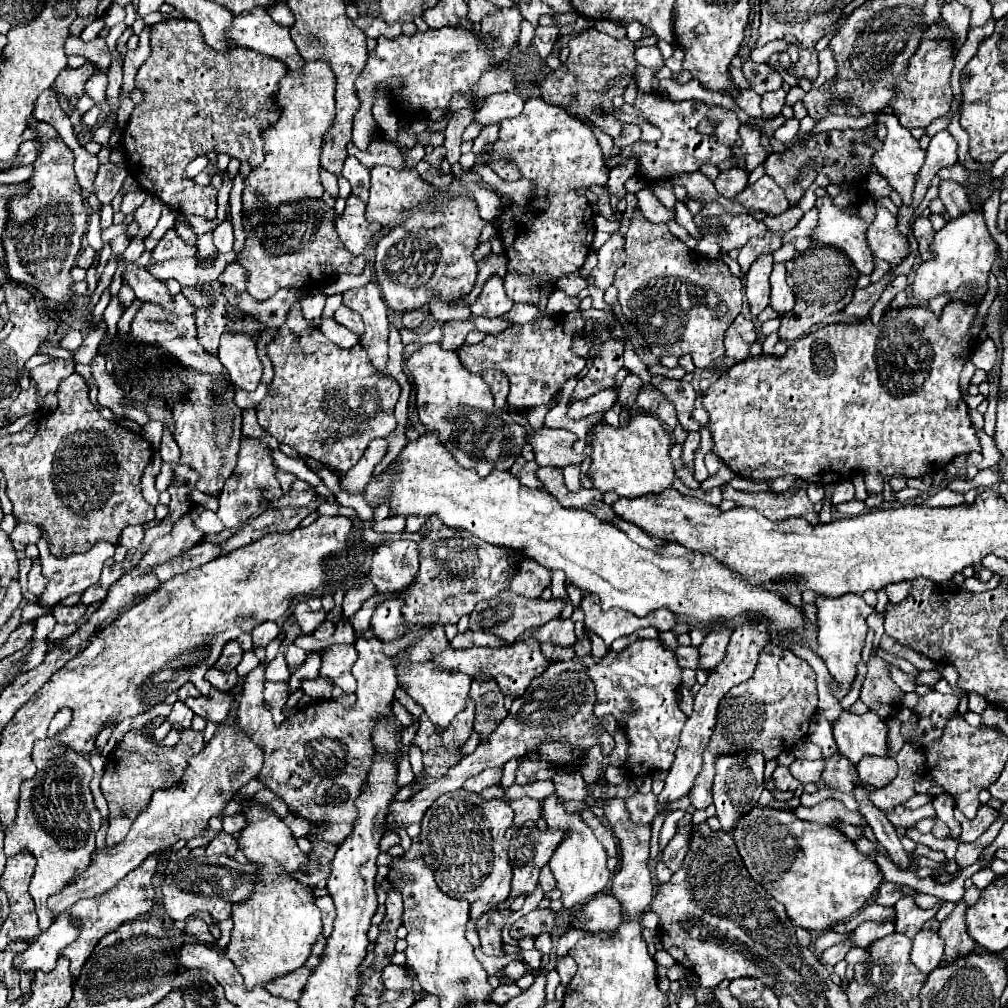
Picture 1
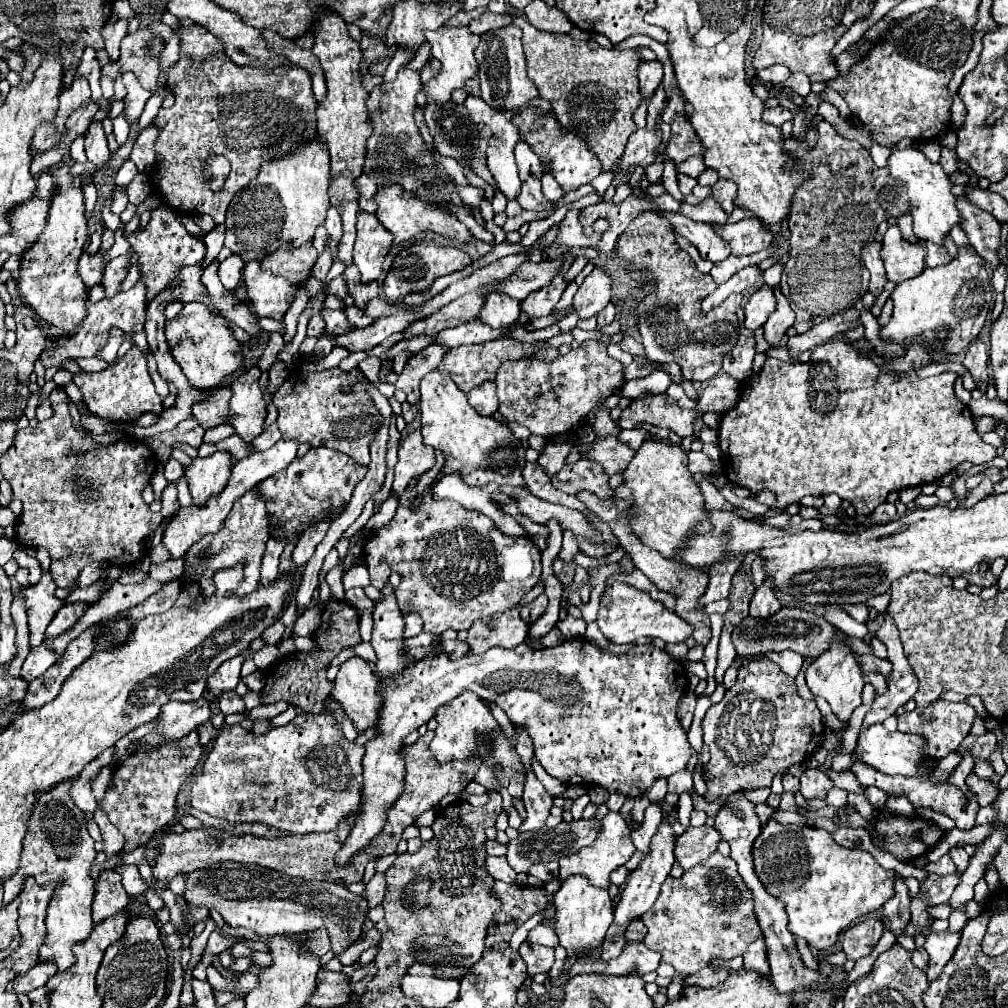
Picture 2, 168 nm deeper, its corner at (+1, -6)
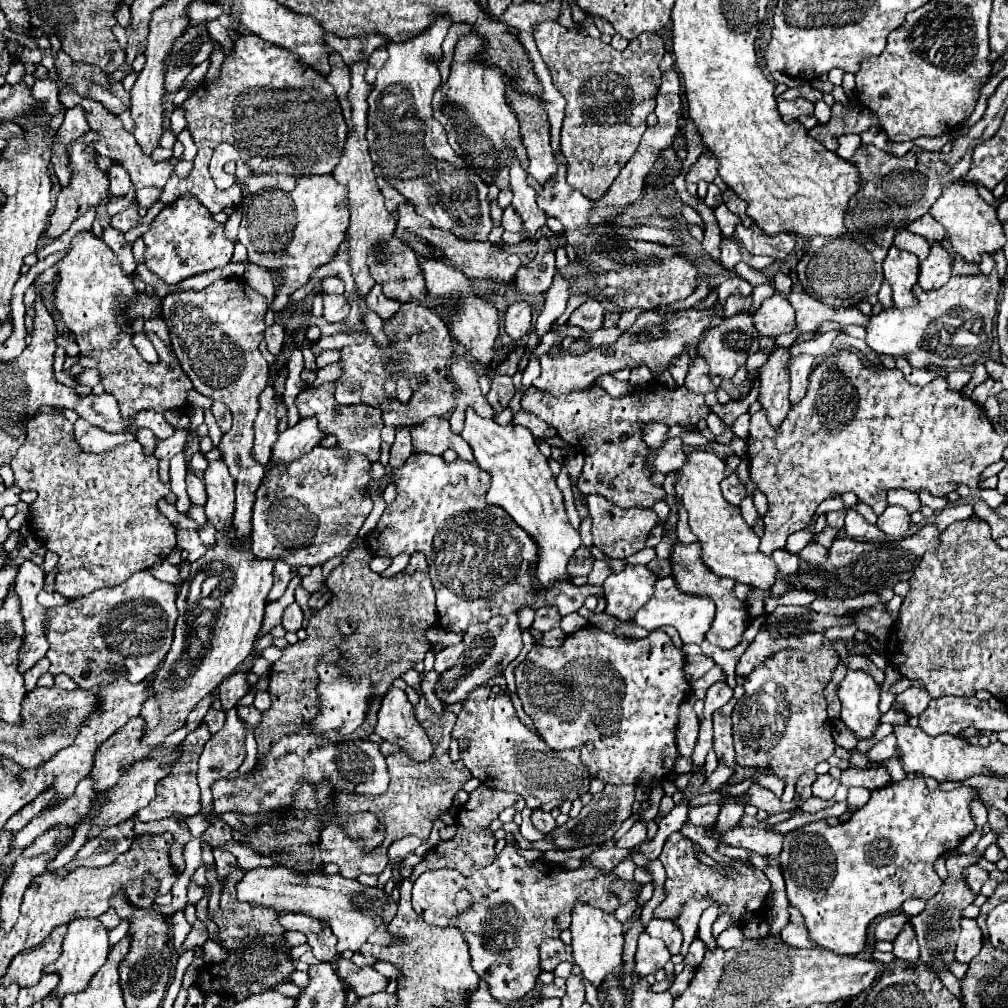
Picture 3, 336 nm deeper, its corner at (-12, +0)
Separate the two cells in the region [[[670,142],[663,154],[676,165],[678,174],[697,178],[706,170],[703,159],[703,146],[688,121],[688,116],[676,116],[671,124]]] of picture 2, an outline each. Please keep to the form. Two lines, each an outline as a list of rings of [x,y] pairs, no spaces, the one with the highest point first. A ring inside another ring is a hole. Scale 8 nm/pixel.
[[[676,116],[671,124],[670,142],[663,154],[673,163],[679,164],[689,158],[689,155],[703,155],[703,146],[688,121],[688,116]]]
[[[689,155],[687,160],[675,165],[678,174],[686,174],[691,176],[691,178],[697,178],[699,174],[702,174],[702,172],[706,170],[703,155]]]

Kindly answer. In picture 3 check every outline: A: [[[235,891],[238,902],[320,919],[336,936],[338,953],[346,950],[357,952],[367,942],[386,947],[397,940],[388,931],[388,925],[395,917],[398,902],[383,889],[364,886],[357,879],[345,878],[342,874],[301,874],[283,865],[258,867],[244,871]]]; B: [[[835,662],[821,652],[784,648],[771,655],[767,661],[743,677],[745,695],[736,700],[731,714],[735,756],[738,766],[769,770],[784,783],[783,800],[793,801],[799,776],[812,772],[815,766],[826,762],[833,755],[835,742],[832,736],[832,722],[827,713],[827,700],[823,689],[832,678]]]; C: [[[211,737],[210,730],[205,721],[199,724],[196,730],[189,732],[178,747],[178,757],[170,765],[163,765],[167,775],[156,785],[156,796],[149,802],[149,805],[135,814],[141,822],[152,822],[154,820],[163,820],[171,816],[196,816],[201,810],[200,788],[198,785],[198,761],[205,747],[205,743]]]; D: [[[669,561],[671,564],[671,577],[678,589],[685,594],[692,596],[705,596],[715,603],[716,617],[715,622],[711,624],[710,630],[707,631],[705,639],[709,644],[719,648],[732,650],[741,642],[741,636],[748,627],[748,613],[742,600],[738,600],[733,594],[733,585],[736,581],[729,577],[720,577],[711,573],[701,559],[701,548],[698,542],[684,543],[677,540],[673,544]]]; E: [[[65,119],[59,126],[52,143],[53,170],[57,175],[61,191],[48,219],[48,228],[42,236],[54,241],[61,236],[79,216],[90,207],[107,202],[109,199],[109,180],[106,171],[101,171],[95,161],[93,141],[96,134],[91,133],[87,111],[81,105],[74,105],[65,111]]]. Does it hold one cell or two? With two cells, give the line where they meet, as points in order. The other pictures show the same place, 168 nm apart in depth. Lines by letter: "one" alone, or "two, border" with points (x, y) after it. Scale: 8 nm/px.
A: one
B: one
C: one
D: one
E: two, border (89, 130), (73, 141), (67, 148), (70, 176), (68, 182), (61, 187)

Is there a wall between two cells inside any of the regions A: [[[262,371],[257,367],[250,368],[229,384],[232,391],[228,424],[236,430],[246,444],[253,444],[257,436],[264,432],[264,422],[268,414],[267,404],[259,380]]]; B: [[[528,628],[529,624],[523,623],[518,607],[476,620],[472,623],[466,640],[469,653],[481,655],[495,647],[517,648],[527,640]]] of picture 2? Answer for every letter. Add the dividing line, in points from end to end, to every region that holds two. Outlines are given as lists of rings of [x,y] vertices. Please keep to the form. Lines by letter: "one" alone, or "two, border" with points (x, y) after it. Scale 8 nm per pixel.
A: one
B: one

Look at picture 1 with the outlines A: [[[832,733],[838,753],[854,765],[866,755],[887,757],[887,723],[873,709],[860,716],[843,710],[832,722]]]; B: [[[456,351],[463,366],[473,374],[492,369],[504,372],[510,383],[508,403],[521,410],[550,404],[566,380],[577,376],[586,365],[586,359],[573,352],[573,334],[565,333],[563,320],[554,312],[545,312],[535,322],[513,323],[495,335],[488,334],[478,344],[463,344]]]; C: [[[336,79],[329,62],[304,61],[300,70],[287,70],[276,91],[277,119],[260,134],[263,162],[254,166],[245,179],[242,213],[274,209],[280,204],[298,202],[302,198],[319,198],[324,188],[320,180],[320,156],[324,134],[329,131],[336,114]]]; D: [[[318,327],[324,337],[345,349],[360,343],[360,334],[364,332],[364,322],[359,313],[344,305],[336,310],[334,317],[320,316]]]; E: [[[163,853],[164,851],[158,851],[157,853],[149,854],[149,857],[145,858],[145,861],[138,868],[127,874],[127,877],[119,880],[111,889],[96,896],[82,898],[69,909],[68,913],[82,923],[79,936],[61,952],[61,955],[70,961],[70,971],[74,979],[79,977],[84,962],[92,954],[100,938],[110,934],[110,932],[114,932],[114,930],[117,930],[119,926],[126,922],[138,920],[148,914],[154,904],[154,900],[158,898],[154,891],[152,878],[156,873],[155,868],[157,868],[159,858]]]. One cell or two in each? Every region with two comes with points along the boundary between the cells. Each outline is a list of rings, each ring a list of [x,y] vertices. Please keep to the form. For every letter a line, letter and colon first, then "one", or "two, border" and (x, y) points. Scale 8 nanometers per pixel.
A: one
B: one
C: one
D: two, border (334, 317), (341, 325), (359, 335)
E: one

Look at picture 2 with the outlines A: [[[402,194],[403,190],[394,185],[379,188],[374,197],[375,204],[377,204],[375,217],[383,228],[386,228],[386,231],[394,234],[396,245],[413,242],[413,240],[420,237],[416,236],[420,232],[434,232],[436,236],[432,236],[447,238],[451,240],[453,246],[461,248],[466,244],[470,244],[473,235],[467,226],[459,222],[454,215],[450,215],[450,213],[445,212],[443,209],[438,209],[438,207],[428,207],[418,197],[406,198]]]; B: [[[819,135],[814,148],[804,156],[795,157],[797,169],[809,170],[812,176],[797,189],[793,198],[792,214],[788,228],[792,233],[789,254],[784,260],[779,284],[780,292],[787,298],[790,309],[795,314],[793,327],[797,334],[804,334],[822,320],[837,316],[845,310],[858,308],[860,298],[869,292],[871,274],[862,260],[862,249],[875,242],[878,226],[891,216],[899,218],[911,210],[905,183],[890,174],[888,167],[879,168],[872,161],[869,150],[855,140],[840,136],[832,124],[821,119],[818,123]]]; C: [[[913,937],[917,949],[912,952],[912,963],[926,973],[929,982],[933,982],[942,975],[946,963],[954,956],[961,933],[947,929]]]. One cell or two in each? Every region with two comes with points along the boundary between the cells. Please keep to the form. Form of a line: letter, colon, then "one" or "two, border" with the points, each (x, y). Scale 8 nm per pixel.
A: one
B: one
C: two, border (925, 935), (923, 948), (928, 956), (926, 972)

